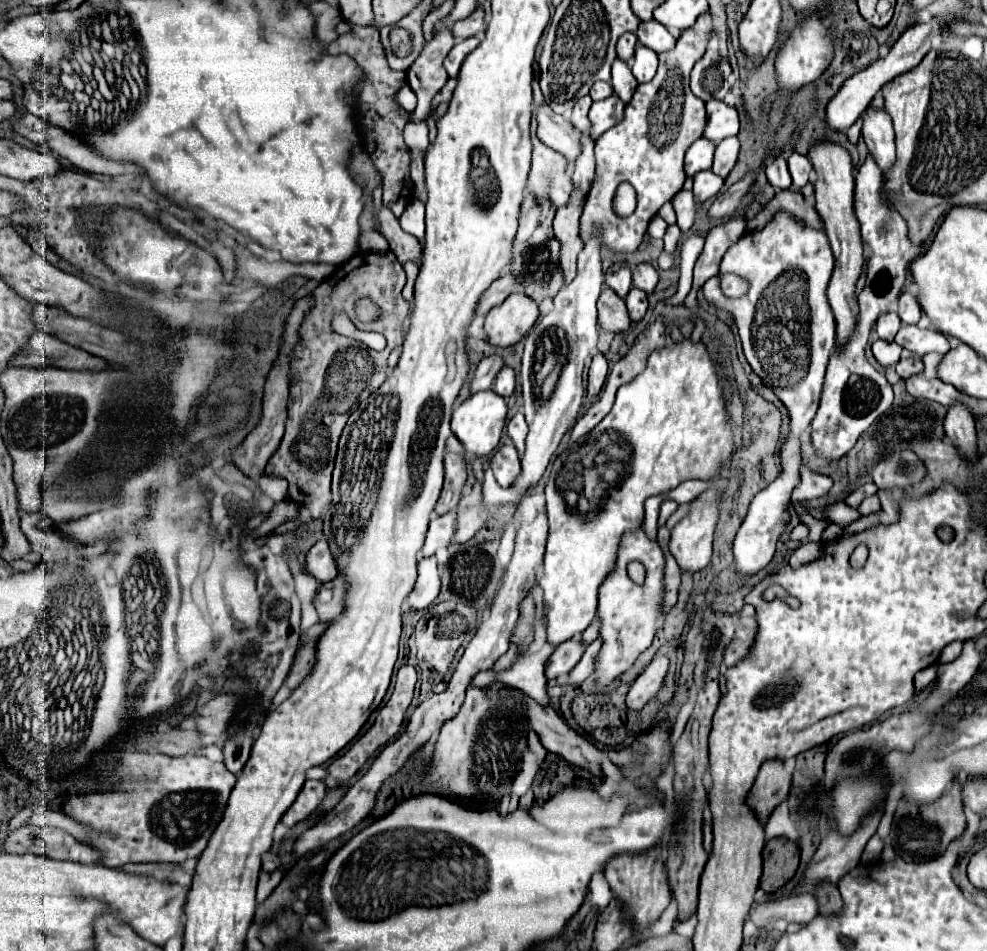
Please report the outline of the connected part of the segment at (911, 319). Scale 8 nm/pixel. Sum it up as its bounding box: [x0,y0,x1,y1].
[898,292,922,324]

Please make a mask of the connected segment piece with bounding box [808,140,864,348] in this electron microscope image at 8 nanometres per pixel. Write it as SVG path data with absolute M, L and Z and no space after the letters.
M816 142L808 158L816 170L816 182L814 182L814 196L816 196L816 210L824 222L824 230L828 234L836 266L834 274L828 284L828 300L836 318L836 348L848 340L852 334L852 328L856 326L856 300L852 300L852 288L856 288L856 276L860 276L860 268L864 266L862 256L862 238L860 238L860 224L852 212L852 192L854 192L854 166L850 152L836 144L836 142Z

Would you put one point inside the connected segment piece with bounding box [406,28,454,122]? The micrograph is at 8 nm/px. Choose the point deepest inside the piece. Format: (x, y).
(426, 76)

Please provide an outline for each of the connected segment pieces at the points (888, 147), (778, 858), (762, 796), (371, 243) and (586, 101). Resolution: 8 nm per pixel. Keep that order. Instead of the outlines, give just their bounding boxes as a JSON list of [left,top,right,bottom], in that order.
[[862,110,896,174],[760,840,800,892],[748,760,792,824],[360,230,389,252],[572,96,592,134]]

